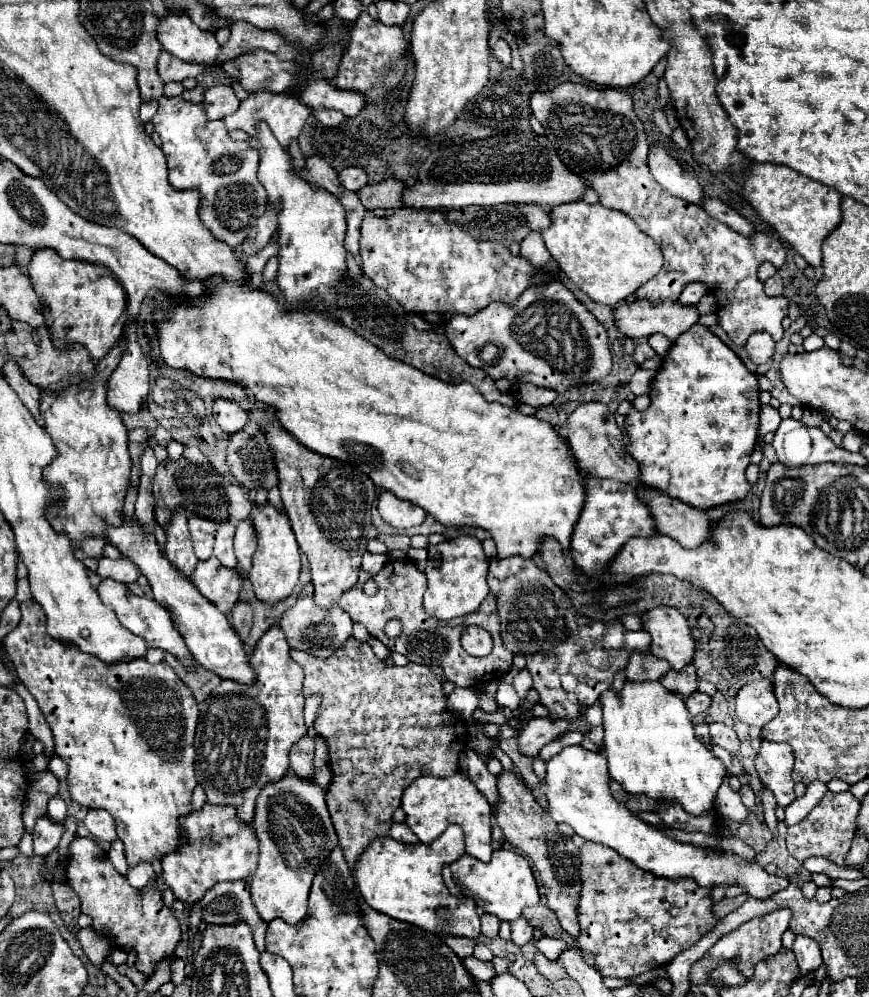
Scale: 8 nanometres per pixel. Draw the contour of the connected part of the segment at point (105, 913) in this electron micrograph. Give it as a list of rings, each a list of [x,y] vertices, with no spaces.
[[[91,837],[73,839],[73,843],[69,845],[65,875],[69,887],[81,899],[81,913],[89,915],[93,919],[93,927],[99,933],[111,937],[111,941],[119,949],[135,949],[135,967],[141,973],[149,975],[159,959],[173,955],[175,945],[181,939],[181,929],[173,911],[165,907],[157,881],[149,881],[149,885],[145,885],[143,889],[133,889],[127,877],[115,871],[107,853]]]

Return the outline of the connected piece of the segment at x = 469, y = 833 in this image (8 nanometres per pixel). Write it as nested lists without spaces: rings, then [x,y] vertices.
[[[455,773],[453,777],[423,775],[415,779],[403,793],[401,809],[405,811],[405,823],[419,837],[421,843],[431,843],[447,829],[447,825],[457,823],[461,825],[465,833],[465,851],[471,857],[485,861],[485,863],[491,859],[491,853],[493,853],[491,849],[491,805],[467,775],[463,773]]]

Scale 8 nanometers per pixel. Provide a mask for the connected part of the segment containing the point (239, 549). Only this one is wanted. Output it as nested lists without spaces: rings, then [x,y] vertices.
[[[245,519],[237,525],[237,533],[235,533],[235,555],[237,555],[237,569],[249,571],[251,569],[251,557],[257,549],[257,539],[255,539],[255,531],[253,525]]]

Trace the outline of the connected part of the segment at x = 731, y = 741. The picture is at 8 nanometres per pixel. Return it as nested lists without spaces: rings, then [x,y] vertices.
[[[711,723],[711,743],[727,749],[729,753],[737,753],[739,751],[739,739],[737,739],[737,733],[723,725],[723,723]]]

